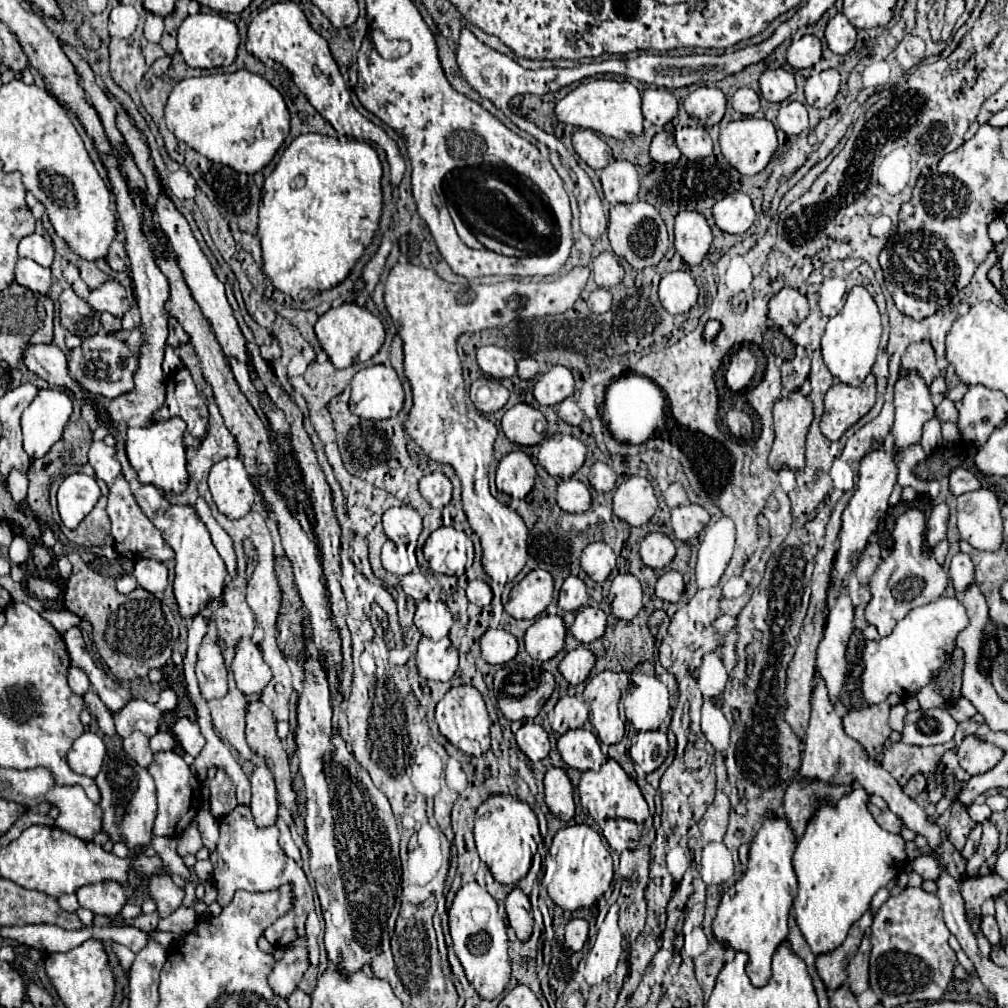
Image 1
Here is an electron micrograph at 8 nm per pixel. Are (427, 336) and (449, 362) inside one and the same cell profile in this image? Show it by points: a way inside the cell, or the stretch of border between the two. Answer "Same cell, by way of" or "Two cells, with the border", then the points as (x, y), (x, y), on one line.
Same cell, by way of (439, 348)

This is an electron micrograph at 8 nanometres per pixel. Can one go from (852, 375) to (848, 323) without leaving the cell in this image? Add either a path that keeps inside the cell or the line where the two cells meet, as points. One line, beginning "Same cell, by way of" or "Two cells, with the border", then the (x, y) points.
Same cell, by way of (854, 335)

